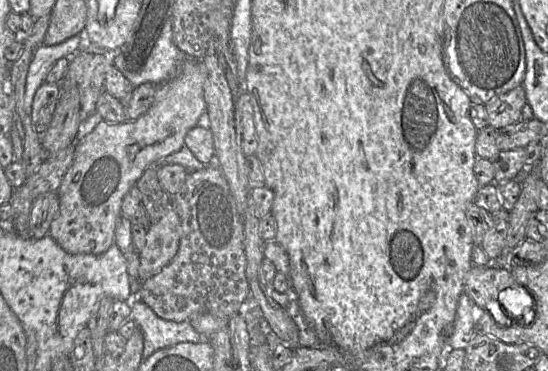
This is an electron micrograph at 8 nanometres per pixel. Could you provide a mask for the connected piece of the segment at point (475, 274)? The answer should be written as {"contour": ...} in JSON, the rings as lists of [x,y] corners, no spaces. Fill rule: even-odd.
{"contour":[[[473,265],[465,277],[464,292],[473,300],[477,311],[489,313],[494,320],[505,326],[517,321],[511,318],[499,302],[501,291],[520,286],[510,269],[495,265]]]}

